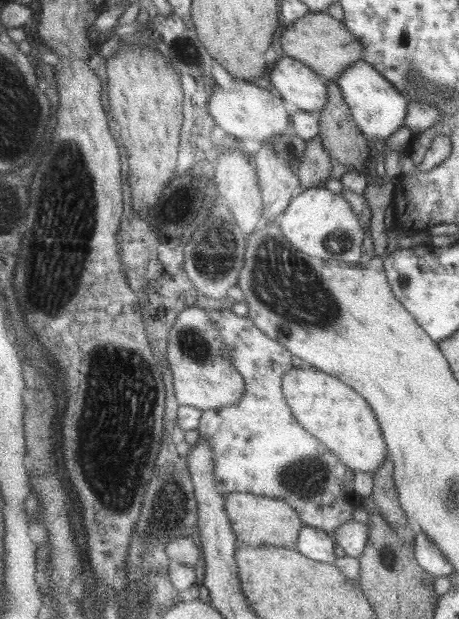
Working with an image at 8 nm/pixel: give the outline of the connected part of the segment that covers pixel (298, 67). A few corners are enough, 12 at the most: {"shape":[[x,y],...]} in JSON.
{"shape":[[291,56],[272,68],[284,100],[319,113],[328,79]]}

